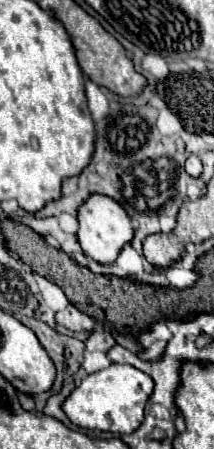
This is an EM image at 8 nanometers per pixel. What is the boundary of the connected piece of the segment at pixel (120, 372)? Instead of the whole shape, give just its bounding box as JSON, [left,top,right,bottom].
[62,363,154,433]

